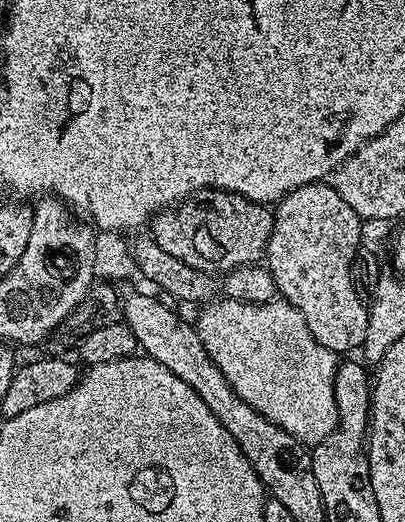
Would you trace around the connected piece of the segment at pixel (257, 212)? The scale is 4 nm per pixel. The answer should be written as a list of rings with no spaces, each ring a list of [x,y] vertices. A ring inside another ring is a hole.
[[[208,189],[200,191],[192,200],[154,214],[152,226],[151,236],[163,252],[175,256],[175,260],[183,260],[191,268],[216,275],[240,266],[252,266],[266,257],[273,210],[268,205],[247,200],[242,194]]]

